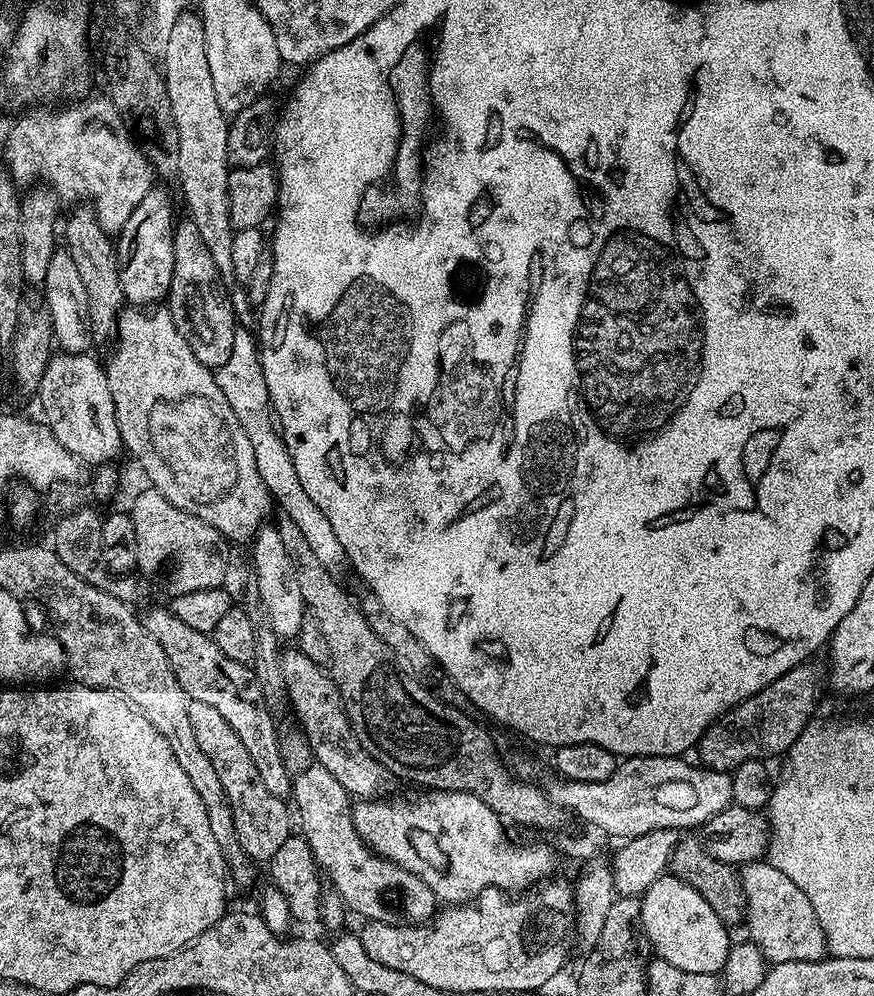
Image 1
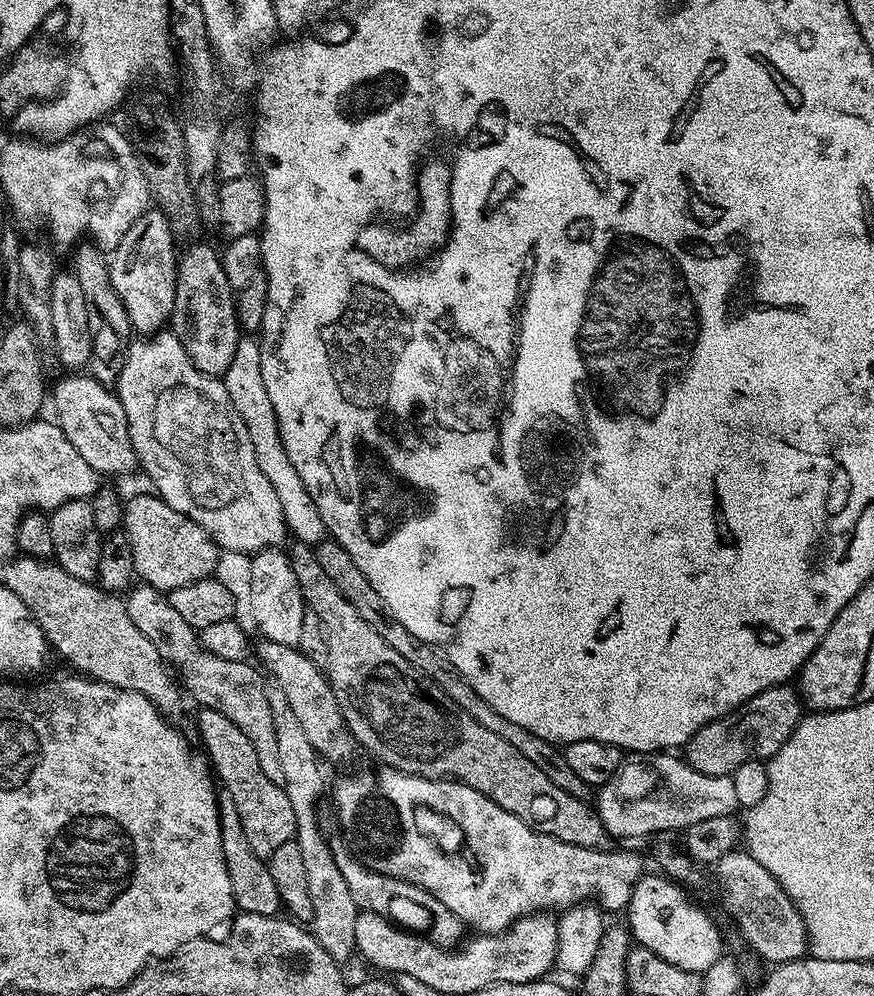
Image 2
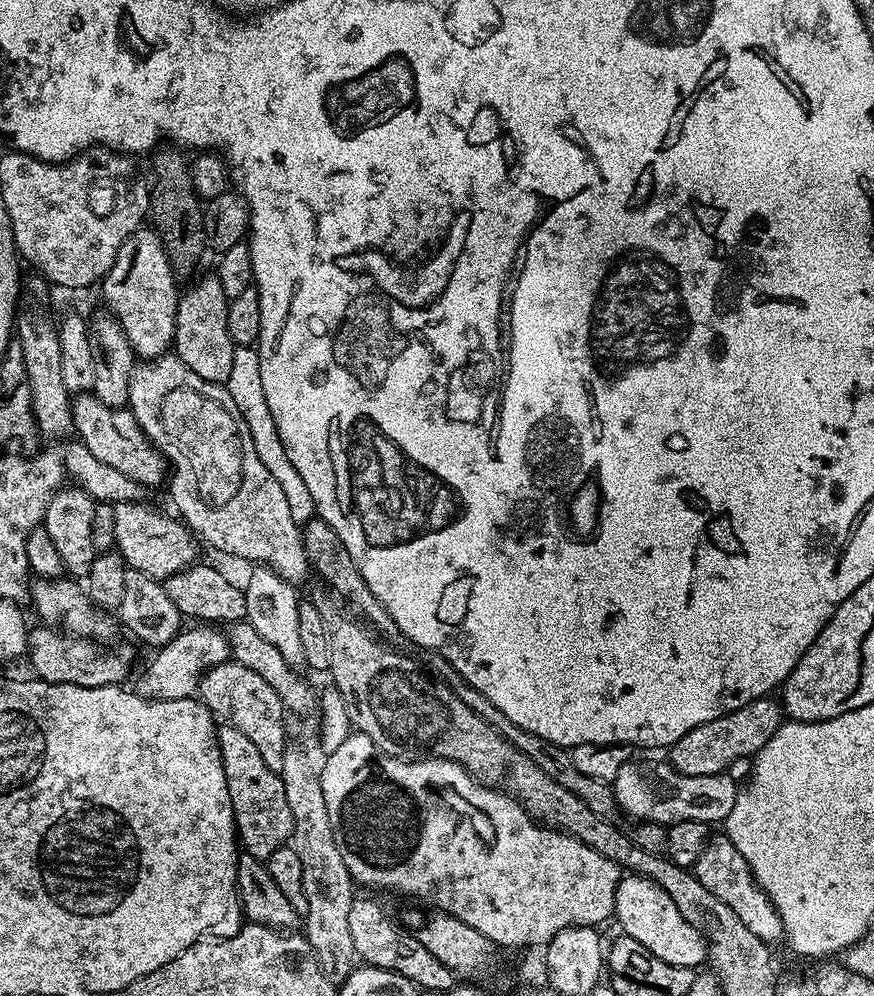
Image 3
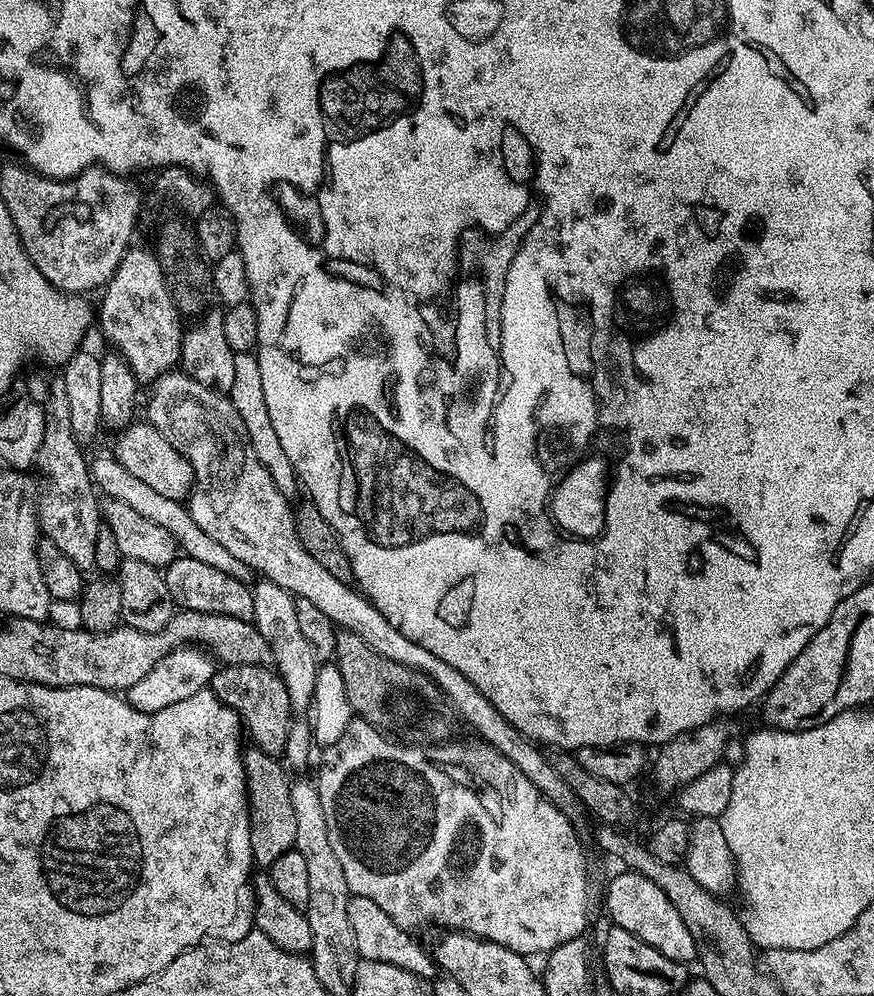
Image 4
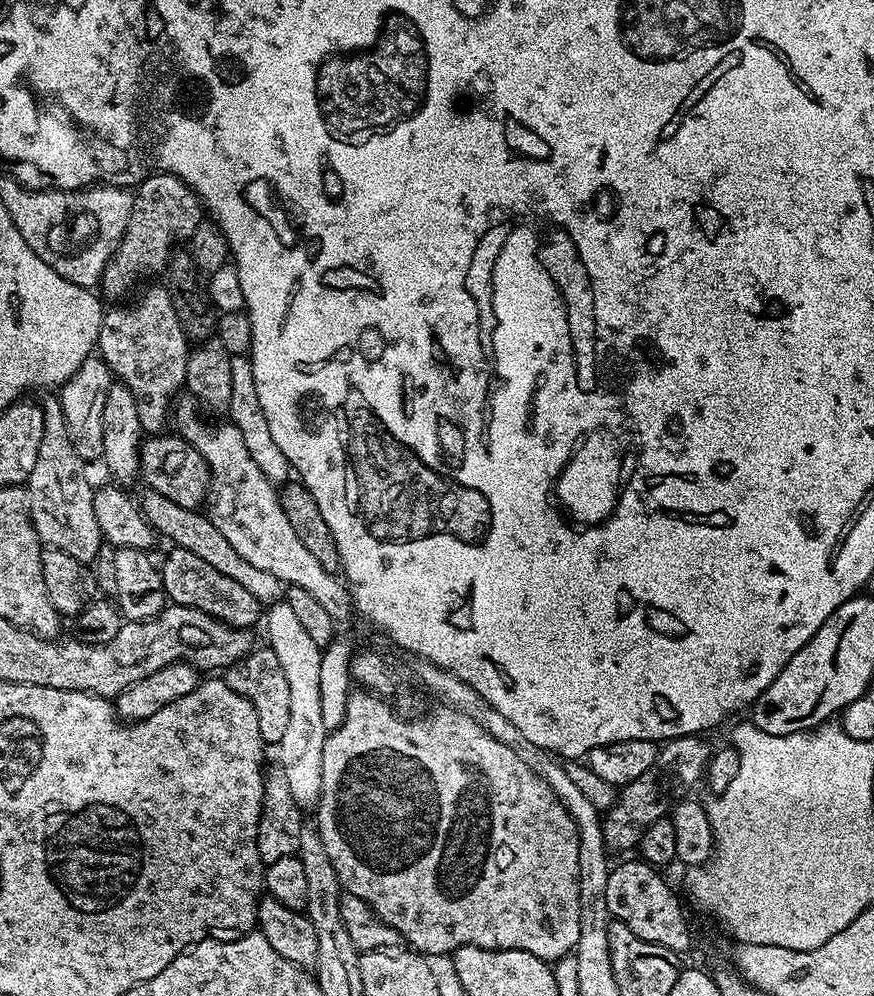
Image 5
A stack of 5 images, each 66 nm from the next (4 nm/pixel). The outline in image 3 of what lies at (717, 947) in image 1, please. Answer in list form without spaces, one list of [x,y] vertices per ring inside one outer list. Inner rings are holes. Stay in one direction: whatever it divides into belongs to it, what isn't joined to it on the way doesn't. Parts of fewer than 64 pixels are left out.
[[[628,874],[623,877],[616,891],[616,911],[614,920],[620,923],[619,931],[623,935],[634,938],[634,942],[642,942],[654,958],[662,958],[670,966],[699,969],[708,958],[708,943],[704,936],[678,911],[674,901],[662,886],[647,880],[645,876]]]

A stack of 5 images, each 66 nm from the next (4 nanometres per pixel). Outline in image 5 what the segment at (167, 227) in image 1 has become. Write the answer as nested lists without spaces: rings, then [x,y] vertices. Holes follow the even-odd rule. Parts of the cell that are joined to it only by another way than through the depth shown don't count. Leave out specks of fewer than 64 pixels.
[[[167,287],[146,289],[140,296],[140,304],[133,308],[109,307],[102,318],[96,348],[113,377],[134,394],[145,433],[159,433],[167,420],[169,423],[174,397],[184,388],[190,351],[190,341],[184,336],[178,314],[174,314]]]

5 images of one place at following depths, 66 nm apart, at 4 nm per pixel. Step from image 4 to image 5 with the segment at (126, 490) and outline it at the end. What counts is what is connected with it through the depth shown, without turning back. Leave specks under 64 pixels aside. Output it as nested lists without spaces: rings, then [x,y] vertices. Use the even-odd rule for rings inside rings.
[[[144,490],[144,493],[138,496],[138,503],[141,512],[150,522],[150,526],[155,528],[163,539],[165,536],[170,542],[169,545],[190,550],[190,554],[198,554],[198,558],[203,558],[210,566],[214,566],[214,570],[234,578],[234,582],[239,582],[246,590],[250,590],[250,594],[254,594],[254,598],[261,606],[274,604],[281,599],[280,580],[274,578],[274,574],[270,574],[269,571],[246,562],[246,558],[242,558],[242,554],[238,554],[234,550],[234,546],[230,546],[230,542],[226,542],[226,538],[222,538],[218,526],[214,526],[203,511],[178,506],[178,502],[170,502],[170,498],[151,490]]]

